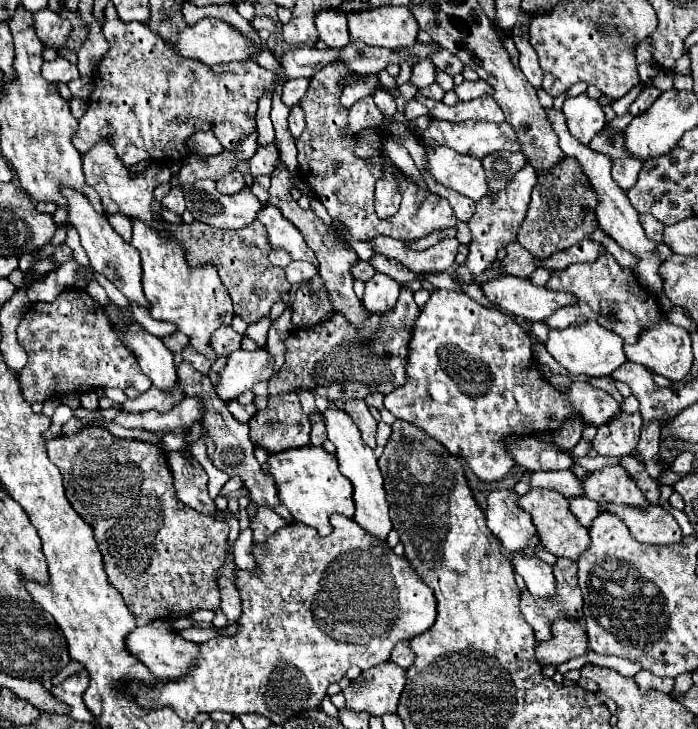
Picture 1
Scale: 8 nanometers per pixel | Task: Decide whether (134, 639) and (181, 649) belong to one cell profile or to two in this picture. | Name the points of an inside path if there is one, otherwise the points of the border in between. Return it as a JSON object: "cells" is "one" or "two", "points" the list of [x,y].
{"cells":"one","points":[[161,650]]}

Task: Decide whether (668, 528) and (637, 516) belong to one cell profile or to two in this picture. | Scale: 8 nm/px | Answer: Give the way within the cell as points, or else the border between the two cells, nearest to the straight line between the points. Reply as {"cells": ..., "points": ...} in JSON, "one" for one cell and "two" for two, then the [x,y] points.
{"cells":"one","points":[[664,528]]}

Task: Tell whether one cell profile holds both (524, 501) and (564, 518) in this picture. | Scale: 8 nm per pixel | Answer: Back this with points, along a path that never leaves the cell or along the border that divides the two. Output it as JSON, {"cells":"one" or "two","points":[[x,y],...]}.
{"cells":"one","points":[[536,501]]}

